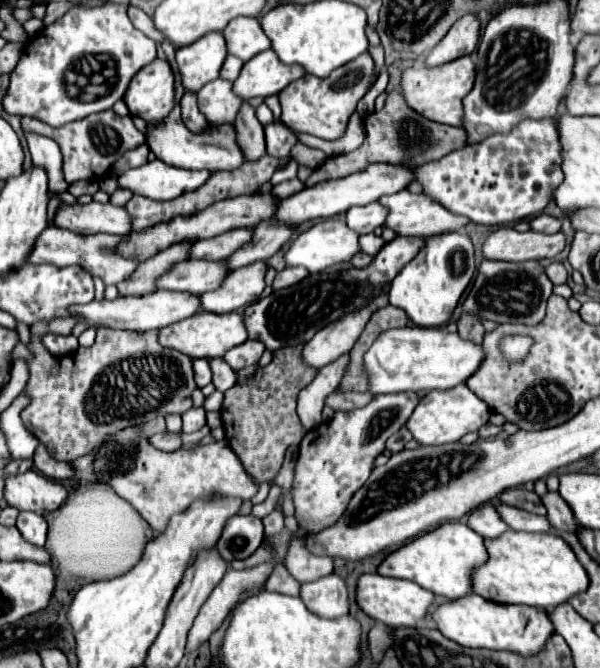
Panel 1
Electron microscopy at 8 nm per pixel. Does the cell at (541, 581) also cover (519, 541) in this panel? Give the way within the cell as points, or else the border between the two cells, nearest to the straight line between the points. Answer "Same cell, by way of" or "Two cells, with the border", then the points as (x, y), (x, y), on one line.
Same cell, by way of (527, 562)

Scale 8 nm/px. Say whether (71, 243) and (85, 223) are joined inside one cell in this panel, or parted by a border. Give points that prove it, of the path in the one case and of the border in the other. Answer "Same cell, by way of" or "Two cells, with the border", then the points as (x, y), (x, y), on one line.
Two cells, with the border (53, 225), (84, 236), (101, 233), (120, 236), (129, 235)

